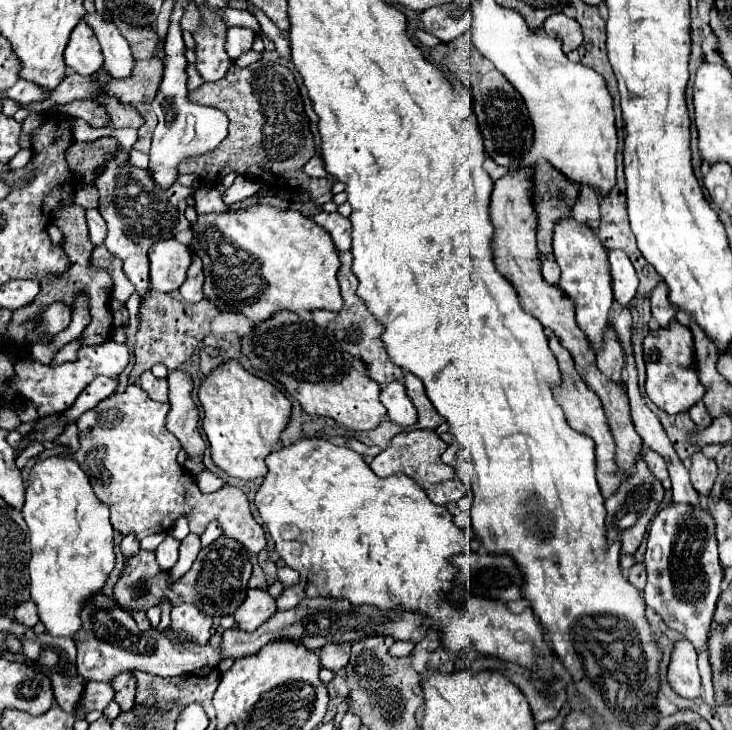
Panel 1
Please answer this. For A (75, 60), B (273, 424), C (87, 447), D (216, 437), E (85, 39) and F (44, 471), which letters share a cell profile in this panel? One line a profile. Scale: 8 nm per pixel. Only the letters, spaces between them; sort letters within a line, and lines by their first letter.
A E
B D
C
F

